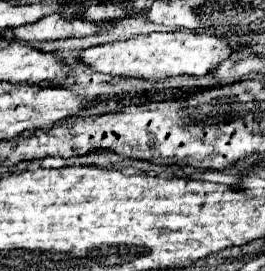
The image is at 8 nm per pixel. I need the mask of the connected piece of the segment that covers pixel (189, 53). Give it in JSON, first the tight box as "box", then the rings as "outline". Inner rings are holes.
{"box":[80,32,238,80],"outline":[[[152,32],[148,36],[134,36],[124,42],[112,42],[88,48],[80,54],[80,58],[84,58],[84,64],[90,64],[96,72],[106,72],[112,76],[142,76],[142,78],[162,80],[166,76],[178,76],[178,74],[204,76],[212,72],[220,62],[224,62],[236,46],[238,42],[234,40],[224,40],[206,34]]]}

